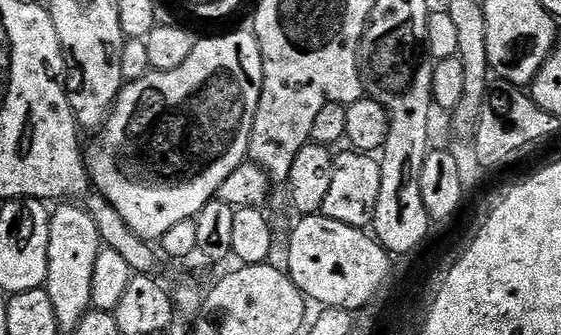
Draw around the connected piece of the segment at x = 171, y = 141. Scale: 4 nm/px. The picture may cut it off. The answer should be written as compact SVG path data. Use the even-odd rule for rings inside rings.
M228 32L225 36L212 36L209 40L197 39L194 50L190 50L190 58L182 62L174 70L165 72L149 71L147 76L125 83L123 90L118 94L116 105L108 113L108 120L104 127L99 129L96 141L86 148L86 167L91 187L104 199L109 200L122 216L122 222L138 234L145 242L158 242L170 230L170 226L178 222L186 222L199 216L200 212L219 193L222 182L238 170L240 164L248 160L248 143L254 126L254 114L258 110L258 98L262 94L262 50L258 46L255 35L248 32Z

